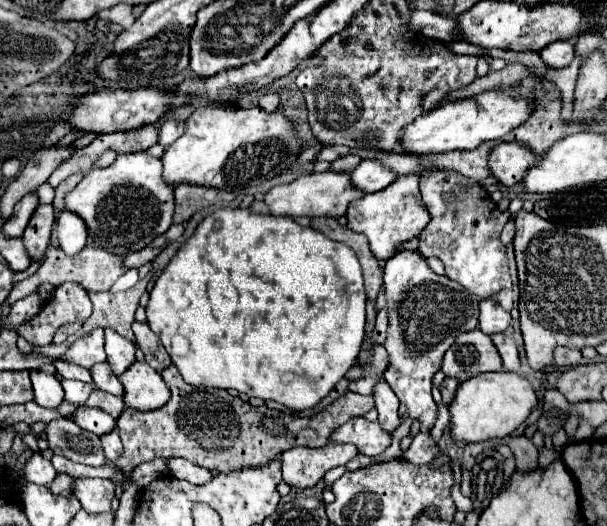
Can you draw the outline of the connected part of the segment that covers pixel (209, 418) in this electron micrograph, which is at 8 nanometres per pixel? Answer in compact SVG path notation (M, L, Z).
M175 366L163 370L163 380L171 390L171 400L163 408L157 408L155 412L135 412L125 408L117 420L117 432L123 442L123 456L115 462L107 462L107 466L119 468L125 478L129 478L133 468L145 460L169 459L173 456L187 458L197 466L209 470L215 468L225 474L247 466L267 464L277 454L297 446L325 446L335 428L353 416L365 416L371 408L375 408L373 394L361 396L347 392L317 414L295 416L291 412L271 410L267 406L255 408L249 402L243 402L239 396L231 396L227 390L185 384Z

